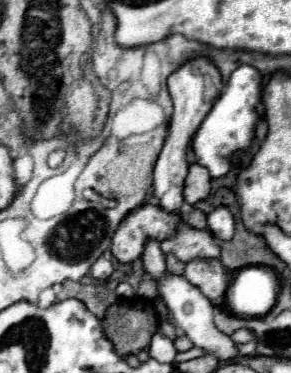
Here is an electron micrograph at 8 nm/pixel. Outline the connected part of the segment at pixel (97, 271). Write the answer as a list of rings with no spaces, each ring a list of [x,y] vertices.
[[[99,257],[91,267],[91,275],[95,279],[107,279],[111,273],[113,273],[113,265],[111,265],[111,261],[107,257]]]

